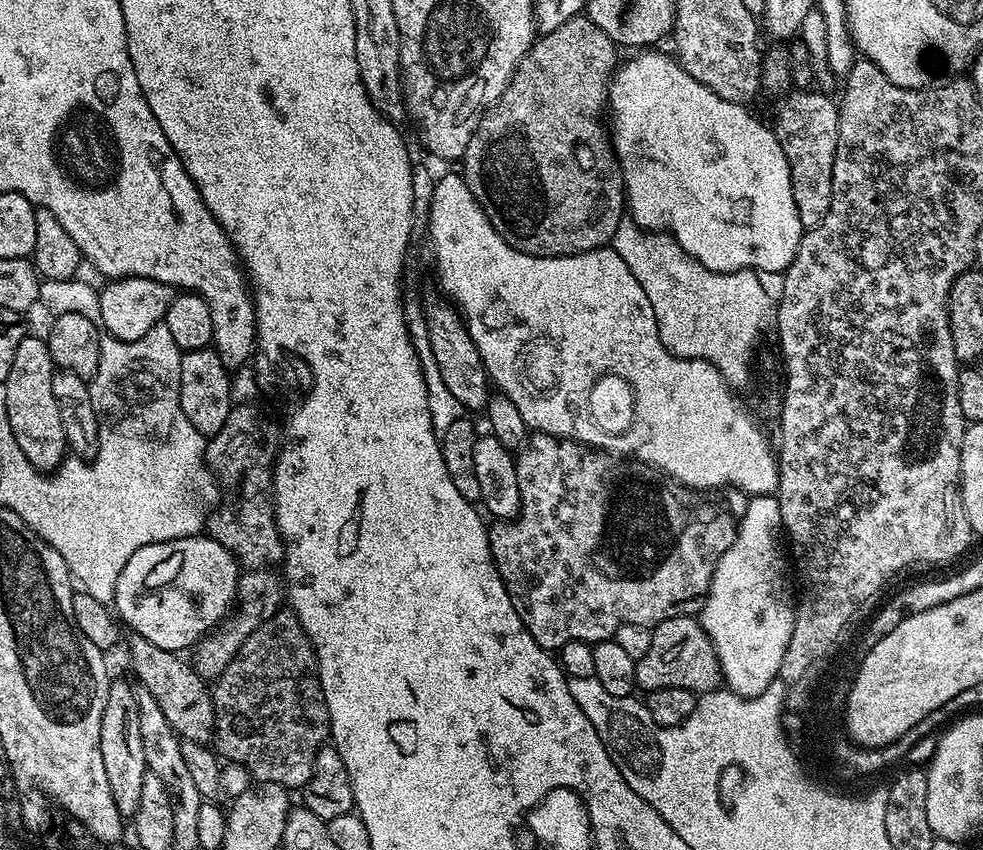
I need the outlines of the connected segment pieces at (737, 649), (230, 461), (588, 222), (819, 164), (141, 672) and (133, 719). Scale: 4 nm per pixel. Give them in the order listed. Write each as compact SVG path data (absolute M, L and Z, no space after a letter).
M775 495L752 496L749 499L748 509L738 520L736 541L730 546L730 550L726 550L726 554L722 554L712 575L712 584L708 587L707 597L698 612L700 625L711 638L716 648L716 656L720 659L720 675L723 683L731 691L745 698L762 695L773 687L771 684L775 682L776 676L778 680L784 667L784 660L788 657L788 647L796 625L794 588L792 592L791 586L788 585L790 560L786 555L785 545L784 548L780 545L783 526L780 502Z
M252 404L232 407L222 430L207 441L204 452L204 459L222 489L222 499L206 525L207 531L213 540L232 552L244 570L272 568L279 565L284 558L284 539L280 537L276 525L274 500L270 495L270 469L275 465L282 447L282 432L278 424L270 417L263 416L256 408L258 407Z
M581 14L562 22L558 30L550 30L533 40L530 50L518 62L506 90L495 100L487 105L484 115L481 116L470 142L466 146L462 157L462 175L468 188L474 194L474 198L482 206L482 210L488 215L488 220L498 230L498 234L510 246L514 246L519 252L525 252L531 256L573 256L589 252L595 248L603 248L611 245L616 239L618 226L626 216L626 189L624 175L620 173L620 162L616 158L613 141L610 132L600 125L600 111L605 111L608 103L608 89L613 83L618 59L616 60L616 48L618 44L613 37L608 36L597 26L595 19Z
M793 90L783 97L784 109L774 123L780 145L788 155L792 171L794 202L798 206L800 221L805 229L816 228L830 210L834 158L838 150L838 122L840 109L835 99L823 96L817 90Z
M134 631L127 633L126 644L127 640L128 656L132 659L132 668L136 671L137 678L140 679L139 687L154 694L154 702L162 706L166 722L170 722L180 740L208 744L213 739L216 728L216 708L212 704L213 693L209 685L183 655L162 650L162 646L154 646L154 642Z
M113 679L108 685L108 693L106 694L106 710L102 710L102 734L100 735L100 749L102 750L102 762L106 765L106 779L110 782L110 794L114 794L114 806L118 806L121 817L132 818L135 817L136 812L140 808L140 800L144 797L144 790L146 781L144 776L149 775L148 767L146 766L146 754L142 754L142 734L138 727L138 702L136 701L136 692L124 680Z

